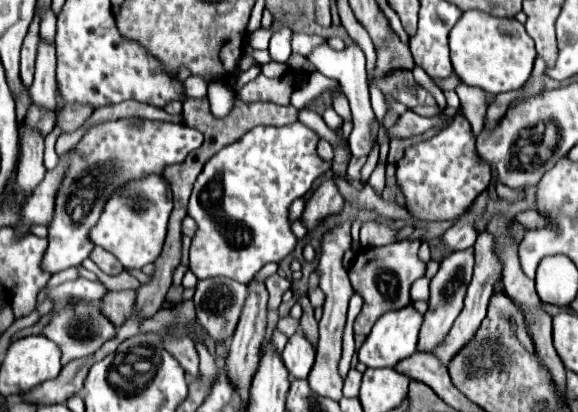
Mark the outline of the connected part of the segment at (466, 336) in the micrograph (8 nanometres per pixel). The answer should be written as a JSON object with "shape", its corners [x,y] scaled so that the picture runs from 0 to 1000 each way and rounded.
{"shape":[[[834,563],[820,592],[820,612],[824,612],[824,646],[820,646],[820,675],[817,684],[810,689],[810,709],[806,709],[806,723],[803,723],[803,748],[796,757],[796,767],[789,772],[785,791],[779,796],[779,806],[772,811],[768,830],[761,830],[754,845],[751,845],[751,864],[768,883],[775,888],[782,879],[782,869],[824,816],[824,801],[830,796],[837,767],[841,767],[841,748],[844,748],[844,733],[848,733],[848,718],[851,718],[851,699],[855,699],[855,684],[865,675],[869,665],[869,650],[865,650],[865,631],[855,612],[855,583],[844,563]]]}

